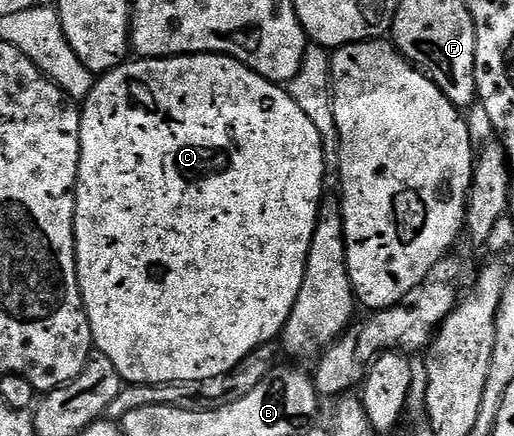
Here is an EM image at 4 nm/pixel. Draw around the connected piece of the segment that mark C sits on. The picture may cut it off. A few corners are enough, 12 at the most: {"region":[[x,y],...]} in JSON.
{"region":[[226,55],[80,107],[78,288],[127,384],[281,336],[320,133]]}

